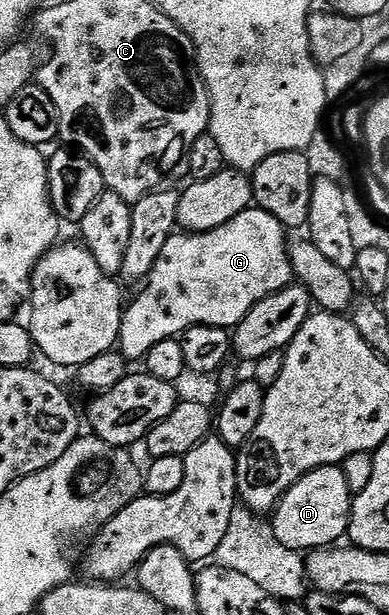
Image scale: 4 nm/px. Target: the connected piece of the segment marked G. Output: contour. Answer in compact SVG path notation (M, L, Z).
M250 206L243 214L231 218L231 222L210 232L174 234L167 246L163 246L159 258L155 258L155 266L149 279L136 293L138 296L130 304L128 301L124 309L119 341L121 355L129 362L144 361L151 346L180 337L187 329L200 324L230 330L236 328L255 306L255 302L294 283L293 267L289 261L289 244L285 236L287 229L271 214L256 206Z

